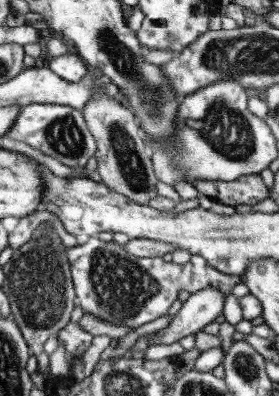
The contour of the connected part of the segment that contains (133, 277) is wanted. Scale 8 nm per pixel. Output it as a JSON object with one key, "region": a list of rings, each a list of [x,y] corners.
{"region":[[[96,236],[90,237],[82,245],[66,248],[65,256],[71,271],[73,292],[83,313],[89,313],[102,321],[126,327],[138,327],[138,325],[144,325],[148,321],[162,317],[166,314],[168,307],[176,301],[180,290],[191,294],[207,287],[217,287],[227,296],[232,286],[240,282],[241,278],[238,275],[226,275],[216,271],[202,256],[196,254],[192,254],[186,263],[178,265],[174,262],[164,262],[161,257],[136,257],[128,253],[122,244],[114,240],[100,240]]]}

